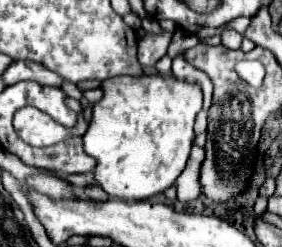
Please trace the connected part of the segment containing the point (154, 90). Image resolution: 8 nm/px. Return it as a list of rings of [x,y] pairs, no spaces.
[[[112,77],[100,83],[102,99],[92,107],[84,151],[96,157],[98,185],[116,199],[140,201],[166,191],[182,173],[194,139],[194,119],[202,109],[198,83],[176,77]]]

